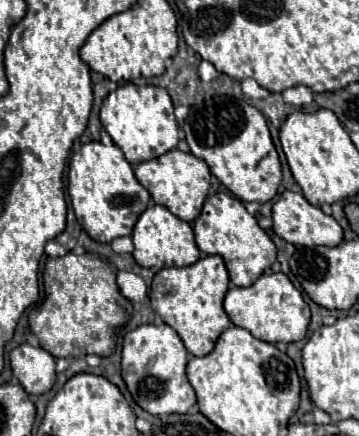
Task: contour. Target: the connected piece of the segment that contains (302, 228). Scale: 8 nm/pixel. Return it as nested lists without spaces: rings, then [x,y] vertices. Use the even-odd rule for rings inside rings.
[[[285,190],[273,204],[271,218],[273,218],[273,232],[281,236],[285,242],[291,242],[297,246],[337,246],[343,240],[341,226],[331,216],[323,214],[319,206],[309,204],[305,196],[299,192]]]

